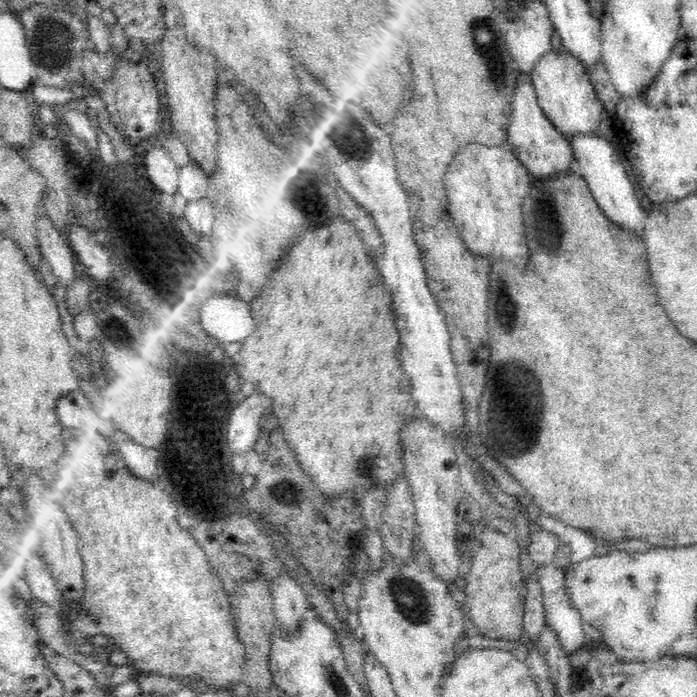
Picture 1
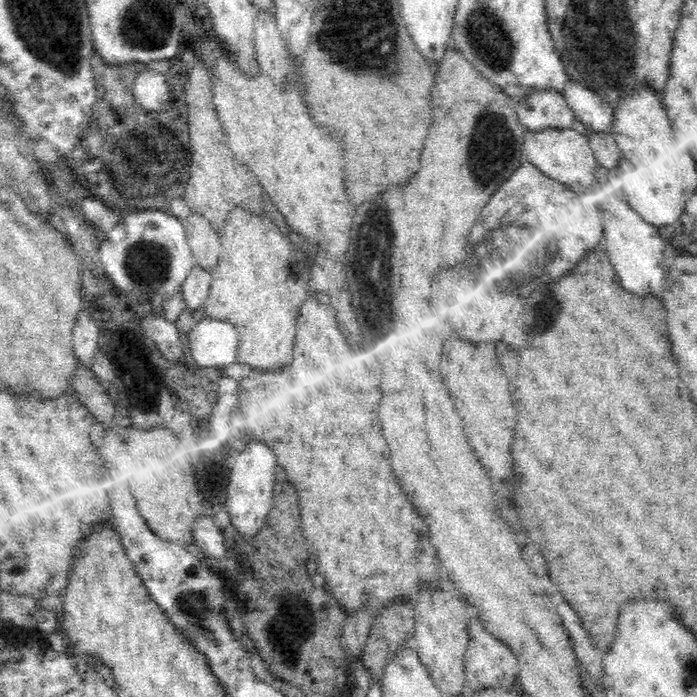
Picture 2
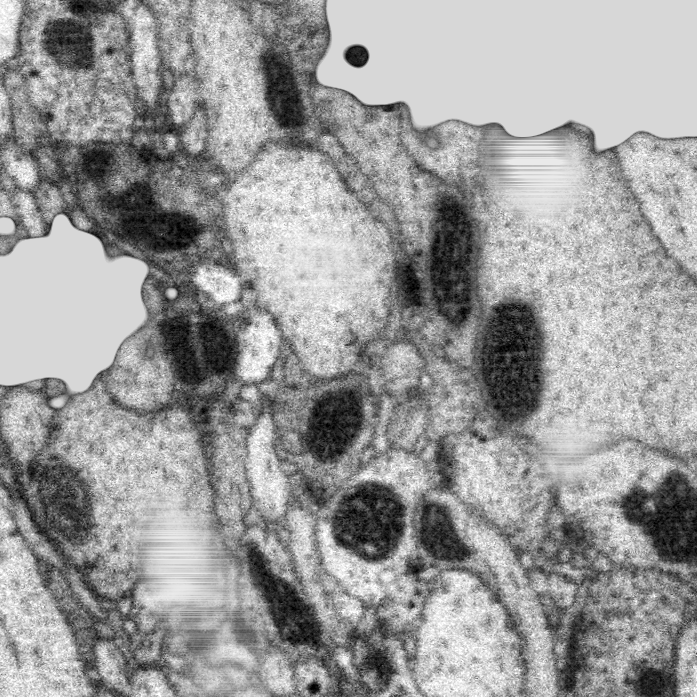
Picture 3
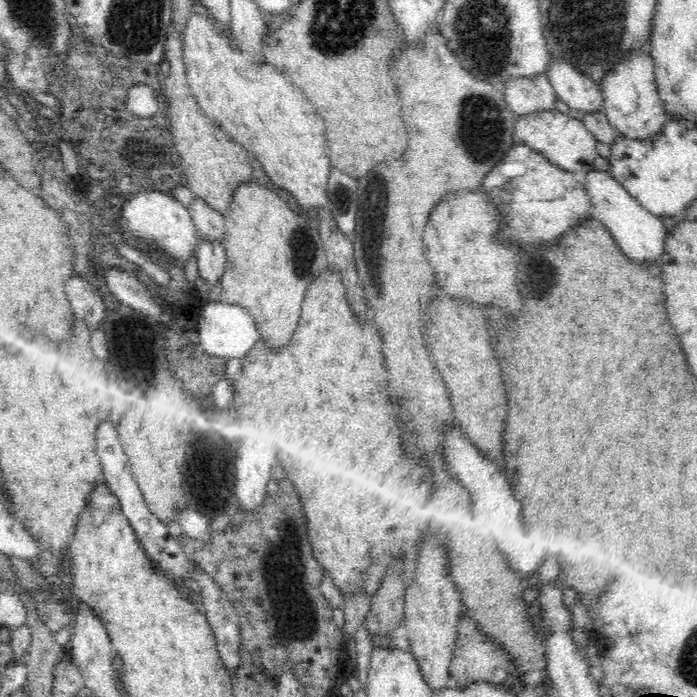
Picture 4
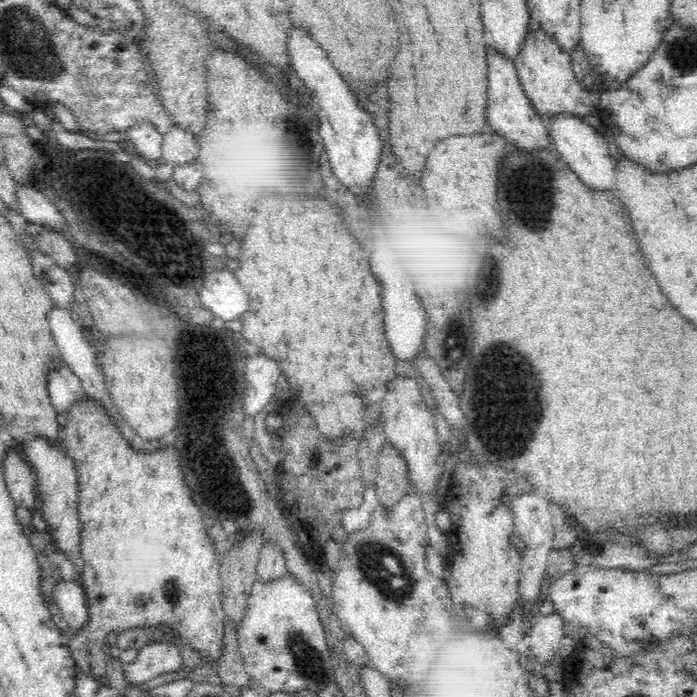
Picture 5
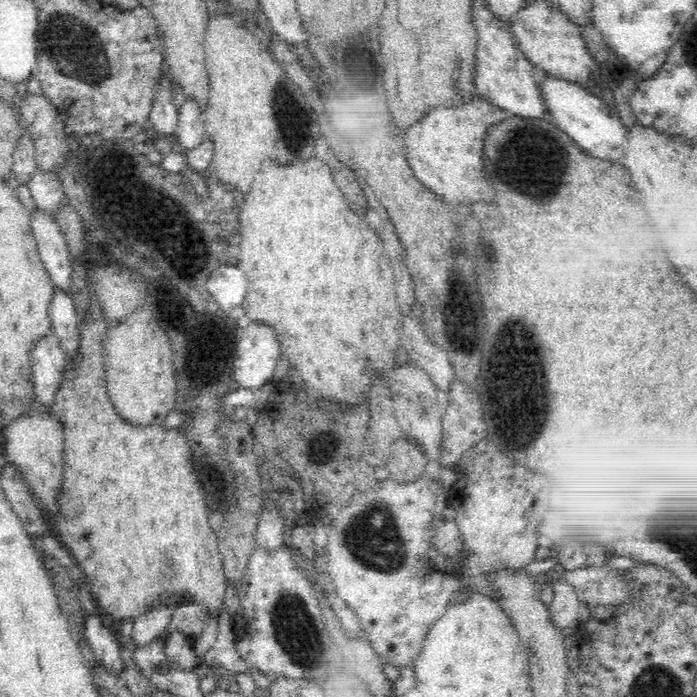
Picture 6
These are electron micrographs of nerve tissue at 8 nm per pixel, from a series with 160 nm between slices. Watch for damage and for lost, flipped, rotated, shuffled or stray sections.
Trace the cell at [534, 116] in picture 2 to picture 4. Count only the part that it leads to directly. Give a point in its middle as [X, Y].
[532, 93]

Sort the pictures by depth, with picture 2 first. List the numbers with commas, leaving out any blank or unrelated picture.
2, 4, 1, 5, 6, 3

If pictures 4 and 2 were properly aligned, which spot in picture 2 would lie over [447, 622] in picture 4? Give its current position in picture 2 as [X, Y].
[458, 605]

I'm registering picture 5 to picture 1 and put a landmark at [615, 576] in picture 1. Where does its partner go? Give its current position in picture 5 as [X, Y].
[608, 591]

